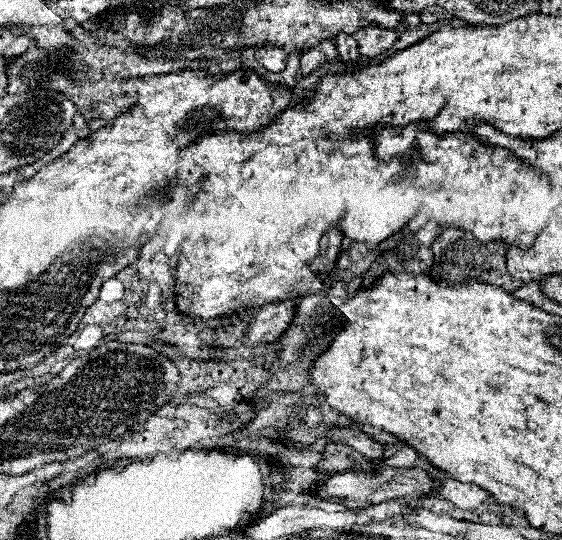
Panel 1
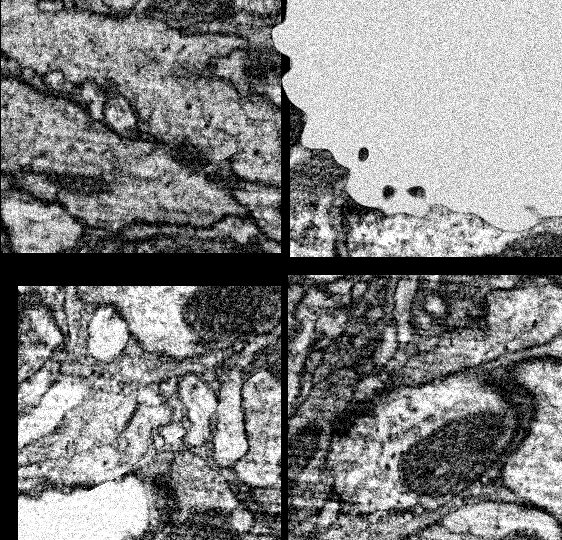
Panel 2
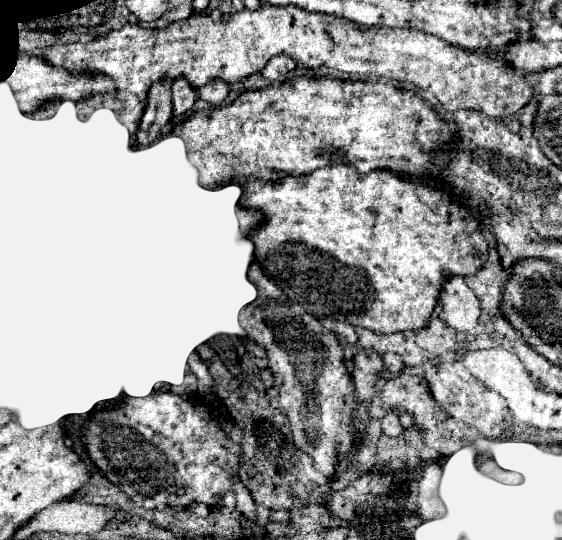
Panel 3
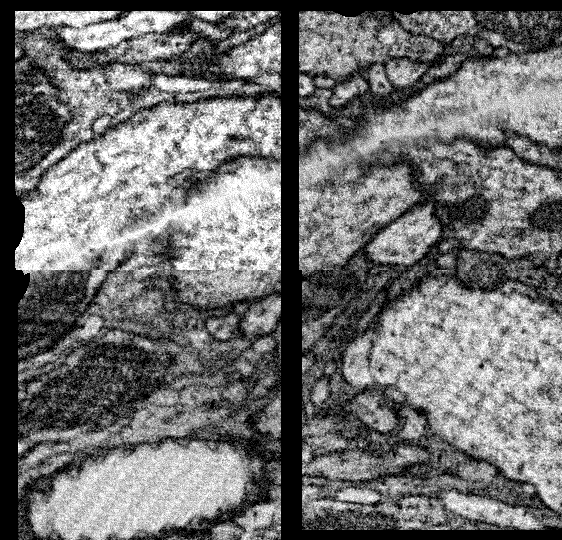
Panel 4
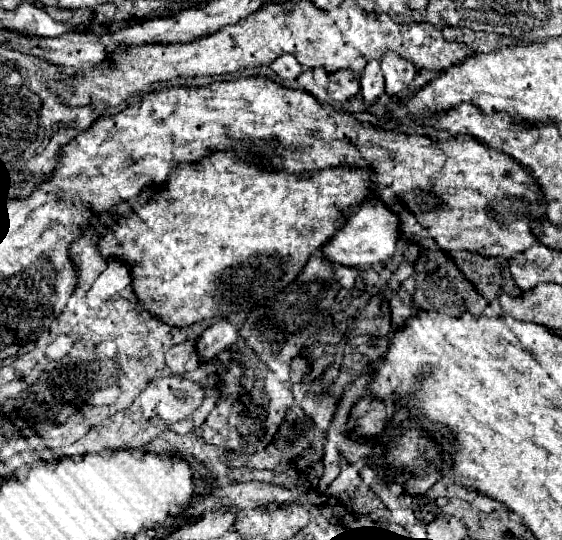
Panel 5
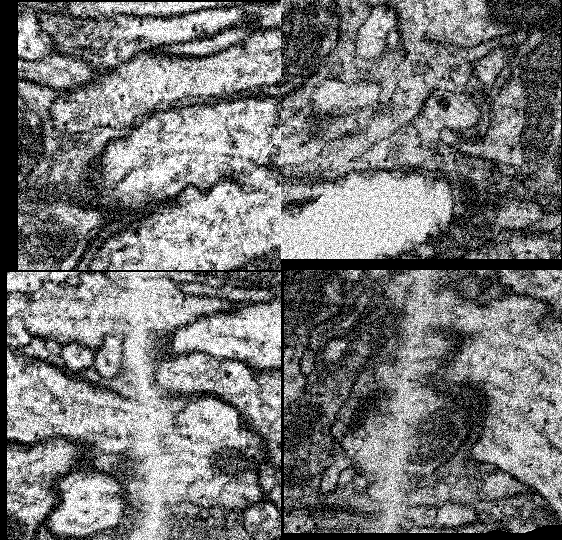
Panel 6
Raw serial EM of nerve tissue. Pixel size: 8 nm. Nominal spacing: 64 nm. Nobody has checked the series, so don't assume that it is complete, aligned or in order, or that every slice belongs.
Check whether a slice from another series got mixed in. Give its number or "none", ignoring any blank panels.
none

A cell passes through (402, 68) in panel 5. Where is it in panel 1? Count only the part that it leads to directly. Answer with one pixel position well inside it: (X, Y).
(373, 39)

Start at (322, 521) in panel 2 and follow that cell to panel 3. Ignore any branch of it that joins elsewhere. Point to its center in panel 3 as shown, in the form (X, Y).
(245, 505)

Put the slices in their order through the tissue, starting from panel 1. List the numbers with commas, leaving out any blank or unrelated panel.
1, 4, 5, 6, 3, 2

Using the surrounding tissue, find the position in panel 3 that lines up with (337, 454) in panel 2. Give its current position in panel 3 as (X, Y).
(242, 456)

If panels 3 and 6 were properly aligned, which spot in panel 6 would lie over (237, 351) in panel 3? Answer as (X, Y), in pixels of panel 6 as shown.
(333, 340)

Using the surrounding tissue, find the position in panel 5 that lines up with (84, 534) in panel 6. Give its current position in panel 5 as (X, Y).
(352, 266)

